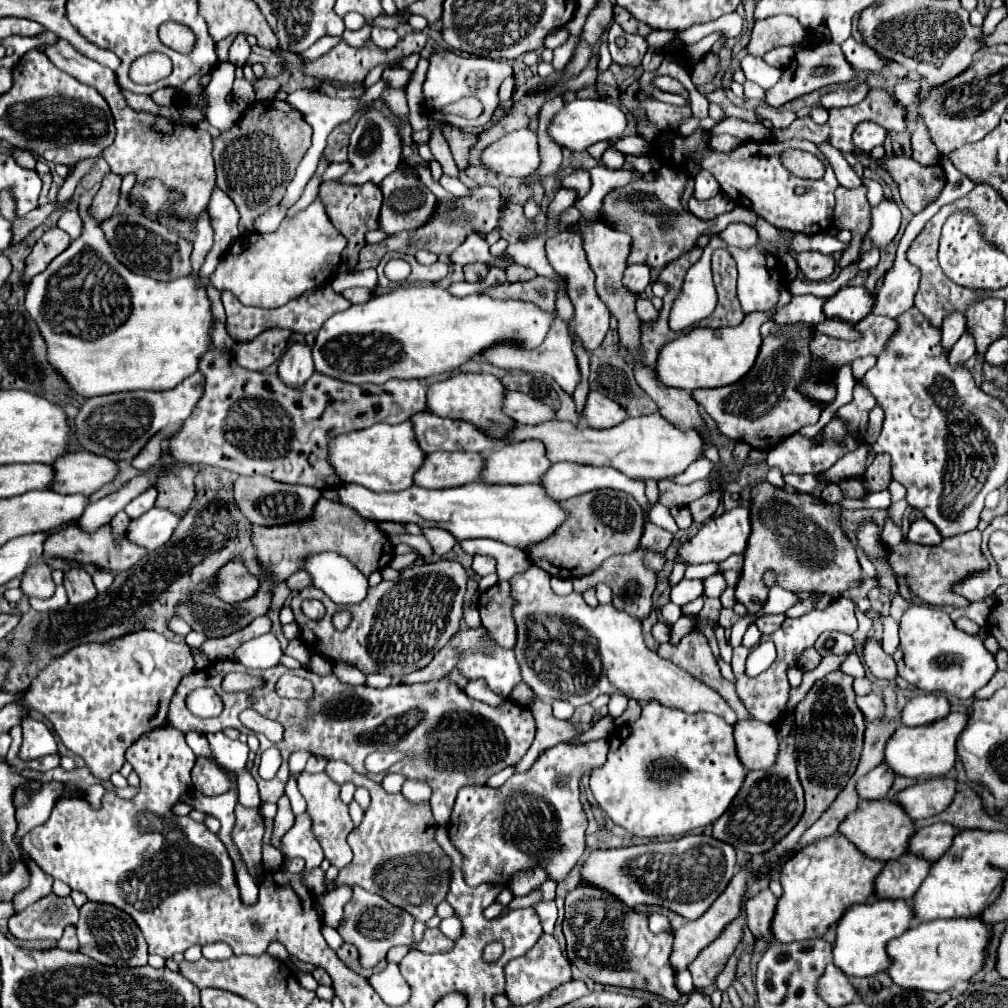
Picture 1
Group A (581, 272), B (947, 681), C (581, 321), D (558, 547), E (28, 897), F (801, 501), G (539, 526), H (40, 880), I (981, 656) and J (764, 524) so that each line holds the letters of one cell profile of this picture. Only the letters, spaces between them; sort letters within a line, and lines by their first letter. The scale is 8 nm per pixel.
A C
B I
D
E H
F J
G

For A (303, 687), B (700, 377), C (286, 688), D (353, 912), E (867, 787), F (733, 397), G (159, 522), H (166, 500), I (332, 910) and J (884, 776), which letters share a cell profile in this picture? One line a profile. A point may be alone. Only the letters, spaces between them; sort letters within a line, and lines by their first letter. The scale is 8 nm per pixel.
A C
B
D
E J
F
G
H
I

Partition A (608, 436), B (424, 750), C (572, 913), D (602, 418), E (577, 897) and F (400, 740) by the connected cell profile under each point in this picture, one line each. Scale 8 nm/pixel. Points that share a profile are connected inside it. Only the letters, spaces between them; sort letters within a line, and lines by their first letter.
A
B F
C E
D

